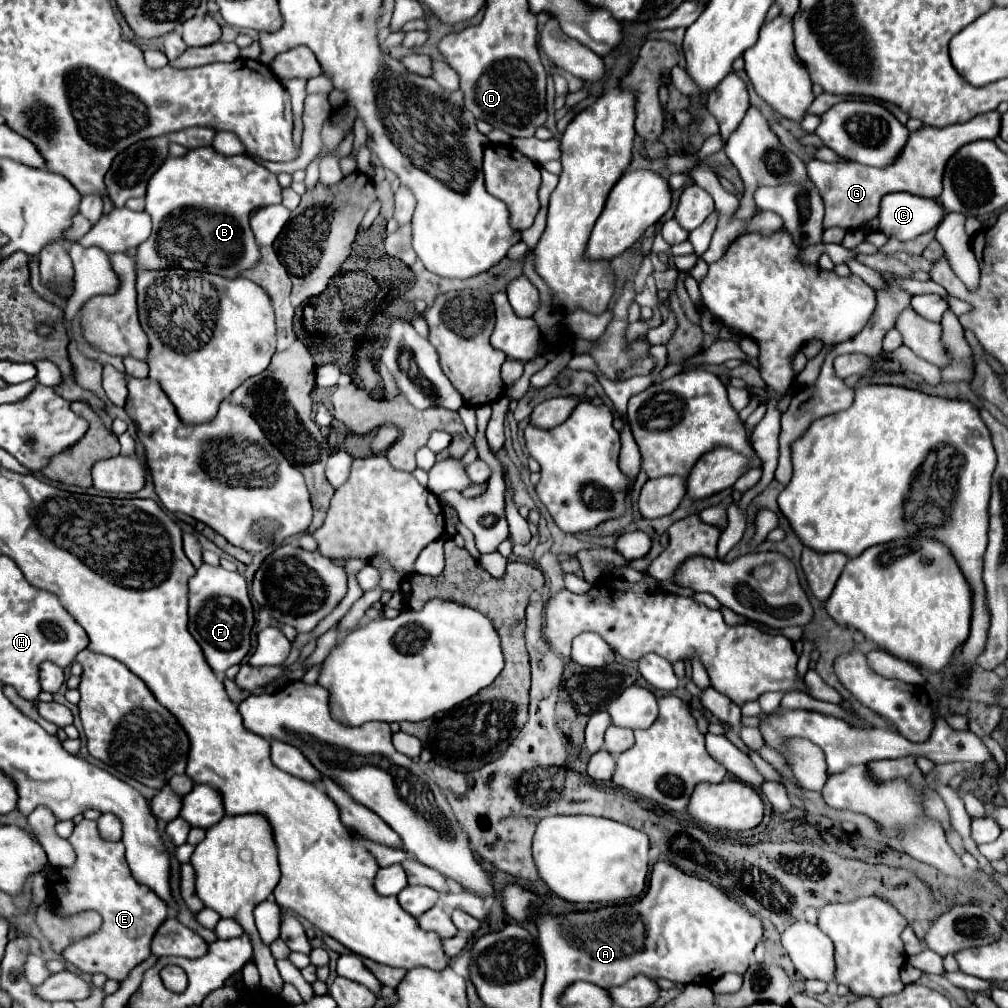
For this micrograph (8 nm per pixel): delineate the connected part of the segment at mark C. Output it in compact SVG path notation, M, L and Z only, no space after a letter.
M893 192L881 200L879 230L897 240L913 240L933 228L943 218L943 208L933 198L909 192Z

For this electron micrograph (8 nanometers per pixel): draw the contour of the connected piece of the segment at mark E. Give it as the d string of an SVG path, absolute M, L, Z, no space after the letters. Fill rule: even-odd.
M81 820L67 840L75 850L77 860L69 868L55 868L49 872L47 888L49 894L55 896L53 904L57 904L53 912L57 912L59 918L65 918L93 910L101 914L103 924L97 932L69 944L61 952L61 958L83 974L105 974L109 980L121 982L151 954L149 942L159 924L167 918L167 904L151 888L145 888L145 884L139 884L131 876L123 842L101 840L97 822Z

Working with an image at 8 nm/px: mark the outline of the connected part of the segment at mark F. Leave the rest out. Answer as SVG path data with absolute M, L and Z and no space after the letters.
M203 564L195 576L189 578L189 632L201 646L205 660L215 674L223 674L229 666L241 664L247 656L253 622L247 582L239 572Z

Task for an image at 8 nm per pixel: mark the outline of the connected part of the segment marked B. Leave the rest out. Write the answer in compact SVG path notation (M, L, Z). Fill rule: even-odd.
M197 148L197 150L189 150L185 156L169 156L161 168L149 178L147 182L147 206L145 212L149 212L149 216L153 218L153 232L151 236L137 248L137 256L135 256L135 264L137 270L167 270L167 268L183 268L183 270L203 270L203 272L211 272L223 278L237 278L243 270L253 268L259 260L261 260L261 250L259 244L255 242L253 230L249 228L249 214L251 210L259 208L259 206L269 206L269 204L279 204L281 202L281 186L277 184L277 176L273 172L269 172L267 168L263 168L261 164L257 164L255 160L251 160L249 156L241 154L241 156L223 156L217 154L213 148Z

